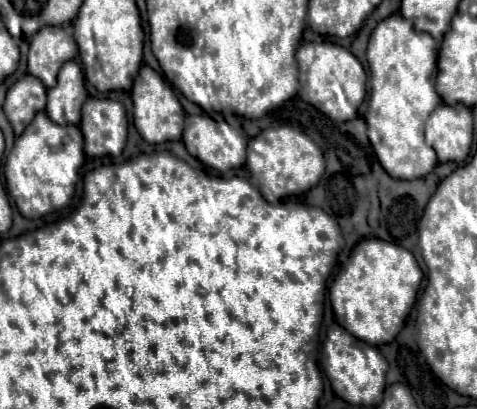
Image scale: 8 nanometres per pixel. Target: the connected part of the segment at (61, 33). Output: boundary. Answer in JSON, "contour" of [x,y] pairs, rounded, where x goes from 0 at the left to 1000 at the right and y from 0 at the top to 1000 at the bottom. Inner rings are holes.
{"contour":[[[130,64],[84,68],[67,88],[59,127],[59,176],[80,186],[96,215],[117,205],[126,161],[159,137],[159,103]]]}

